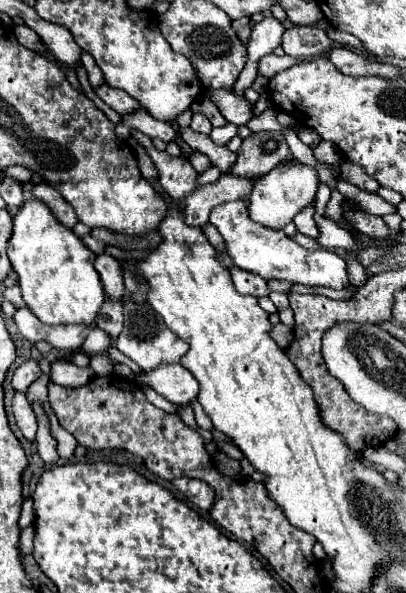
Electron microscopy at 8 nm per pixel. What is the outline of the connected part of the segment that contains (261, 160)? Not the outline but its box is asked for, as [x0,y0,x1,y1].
[228,132,290,180]

